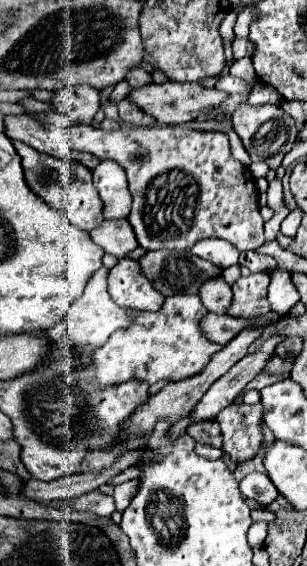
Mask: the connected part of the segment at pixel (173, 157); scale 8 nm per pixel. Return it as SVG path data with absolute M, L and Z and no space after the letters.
M71 126L67 136L73 150L91 152L99 160L113 160L127 172L133 194L129 222L141 248L189 250L199 240L223 238L237 250L255 250L265 242L255 178L231 156L227 134L175 126L119 128L113 132Z

